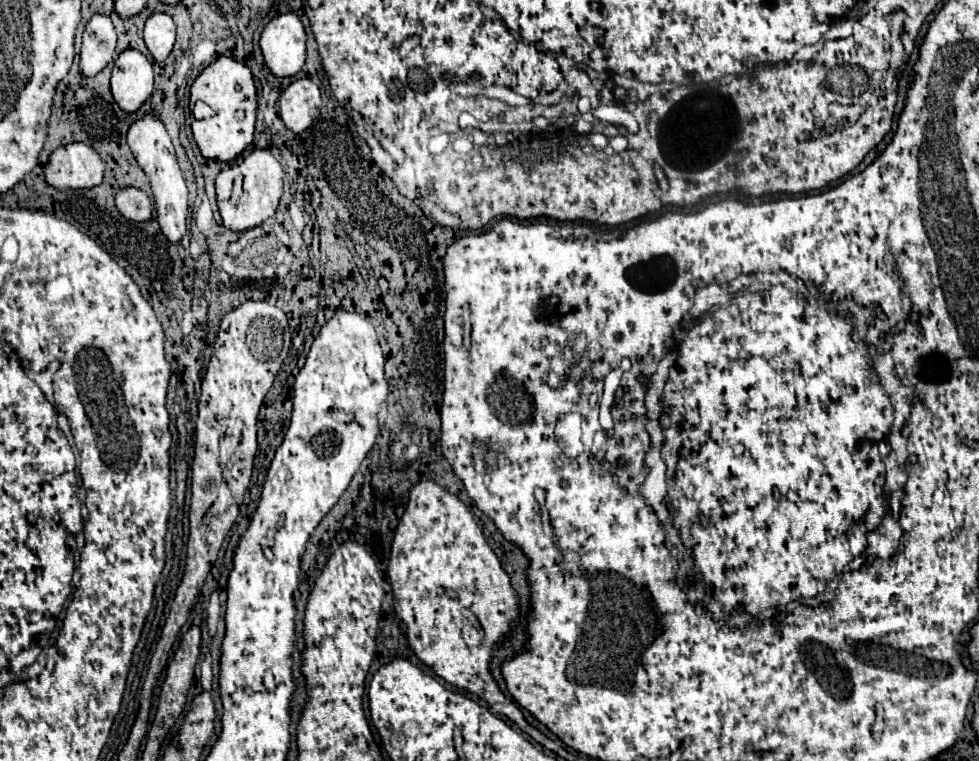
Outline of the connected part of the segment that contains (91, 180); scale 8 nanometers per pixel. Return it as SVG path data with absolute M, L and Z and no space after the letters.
M72 142L52 152L46 164L46 182L54 188L94 188L104 182L106 164L88 144Z

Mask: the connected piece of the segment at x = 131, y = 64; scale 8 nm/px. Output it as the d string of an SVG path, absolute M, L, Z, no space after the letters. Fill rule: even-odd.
M124 50L112 68L112 96L124 112L136 112L154 92L154 72L138 50Z

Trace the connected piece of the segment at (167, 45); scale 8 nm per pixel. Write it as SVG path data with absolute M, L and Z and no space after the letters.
M152 14L146 20L144 42L156 62L164 62L176 42L176 26L168 14Z

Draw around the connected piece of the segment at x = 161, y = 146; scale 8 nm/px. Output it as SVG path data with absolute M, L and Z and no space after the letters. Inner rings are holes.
M148 114L142 120L134 122L128 130L128 144L130 150L134 152L138 166L148 174L150 178L150 186L154 192L154 200L156 200L156 220L160 222L162 234L170 240L170 242L180 242L186 236L186 218L188 218L188 190L182 178L182 172L178 168L176 162L176 154L174 154L174 146L170 142L170 136L164 128L164 124L154 116Z

